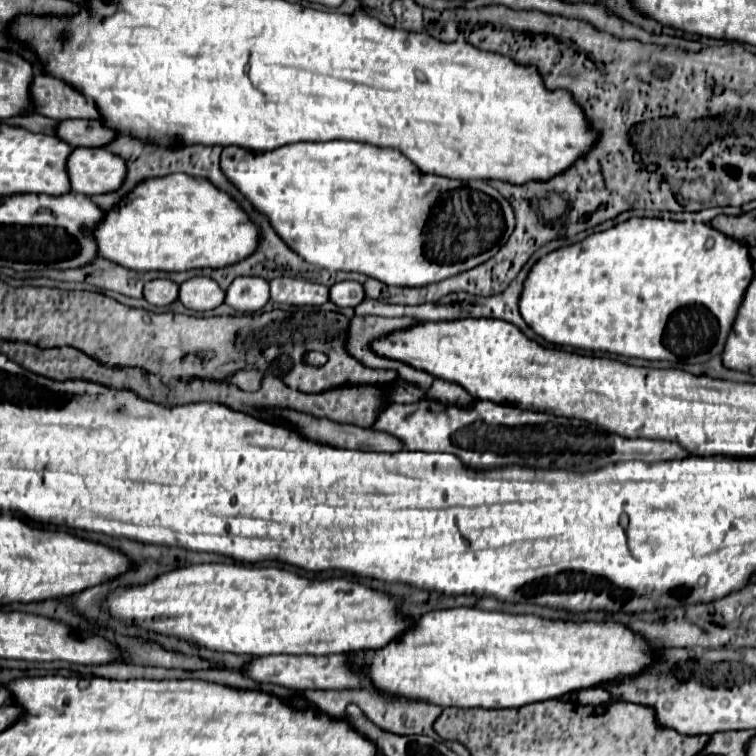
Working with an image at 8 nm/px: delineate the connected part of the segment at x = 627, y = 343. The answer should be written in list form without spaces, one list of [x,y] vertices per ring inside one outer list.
[[[631,218],[605,232],[591,234],[577,244],[553,250],[541,260],[537,260],[527,274],[527,282],[523,282],[523,298],[519,300],[519,312],[523,314],[523,320],[527,322],[527,326],[551,344],[563,344],[563,346],[573,346],[573,348],[593,350],[593,352],[613,352],[613,354],[621,354],[629,358],[699,364],[723,352],[737,308],[751,280],[753,280],[753,260],[749,258],[749,250],[741,246],[739,242],[713,230],[711,226],[701,224],[701,222],[673,222],[673,220],[663,220],[663,218]]]

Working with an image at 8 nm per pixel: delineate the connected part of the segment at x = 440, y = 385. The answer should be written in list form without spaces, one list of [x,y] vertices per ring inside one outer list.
[[[435,380],[431,384],[431,388],[425,392],[425,396],[433,398],[433,400],[439,400],[443,404],[453,404],[453,406],[471,406],[471,402],[475,402],[467,394],[467,390],[463,390],[457,384],[445,382],[445,380]]]

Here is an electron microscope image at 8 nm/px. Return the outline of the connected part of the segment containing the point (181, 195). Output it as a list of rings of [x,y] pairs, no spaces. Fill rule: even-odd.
[[[169,174],[167,178],[151,178],[135,186],[95,230],[99,256],[117,262],[131,270],[161,270],[161,272],[183,272],[193,268],[219,268],[235,264],[255,246],[259,246],[259,228],[249,220],[237,200],[223,194],[205,178],[187,178],[187,174]]]

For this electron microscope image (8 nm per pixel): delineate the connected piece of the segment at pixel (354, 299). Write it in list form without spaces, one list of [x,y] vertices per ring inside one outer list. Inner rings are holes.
[[[343,280],[331,286],[331,302],[335,302],[341,308],[355,308],[365,298],[365,290],[359,282]]]

